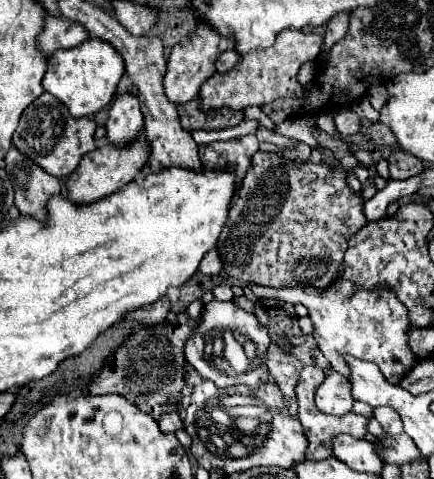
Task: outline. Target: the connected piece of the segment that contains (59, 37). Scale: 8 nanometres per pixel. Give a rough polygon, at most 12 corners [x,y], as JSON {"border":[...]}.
{"border":[[47,17],[37,35],[37,49],[51,55],[75,47],[89,33],[83,25]]}

